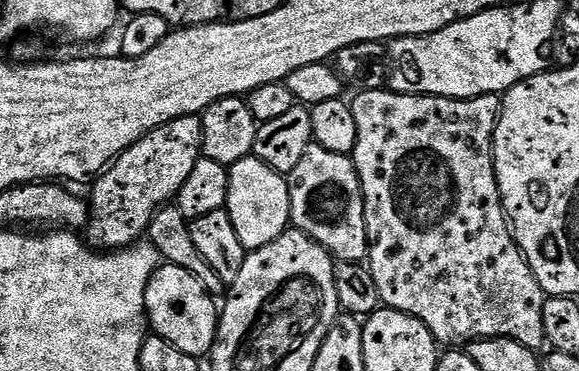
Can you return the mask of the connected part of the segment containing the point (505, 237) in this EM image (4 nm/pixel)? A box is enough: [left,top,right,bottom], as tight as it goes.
[349,87,547,351]

